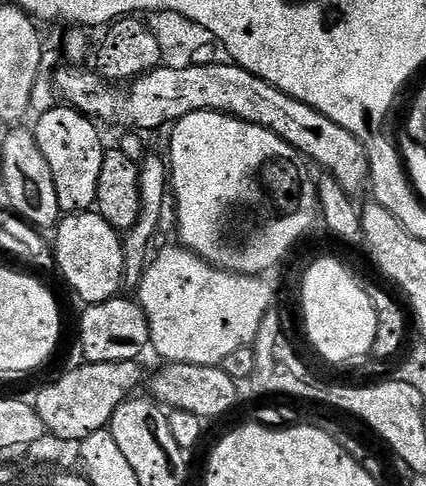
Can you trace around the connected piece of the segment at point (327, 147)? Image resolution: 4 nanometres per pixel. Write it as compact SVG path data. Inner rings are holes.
M196 62L187 69L177 70L173 66L160 66L152 68L143 76L137 76L130 81L129 86L116 86L99 75L98 71L86 72L83 66L71 66L71 69L63 68L55 76L55 88L64 96L66 103L72 108L82 112L84 116L91 117L99 122L104 120L107 124L120 124L123 128L140 128L143 132L151 132L154 128L168 127L170 122L181 122L187 116L196 114L218 114L220 116L235 116L238 120L244 120L250 124L259 124L265 130L273 130L277 138L290 142L300 154L300 157L316 160L320 169L331 173L344 191L356 194L362 190L369 180L369 162L365 154L365 146L362 139L356 133L345 130L342 124L325 118L313 106L302 104L297 98L285 94L281 89L275 88L269 82L265 82L260 76L253 75L249 70L239 67L234 62L227 64L202 64Z

